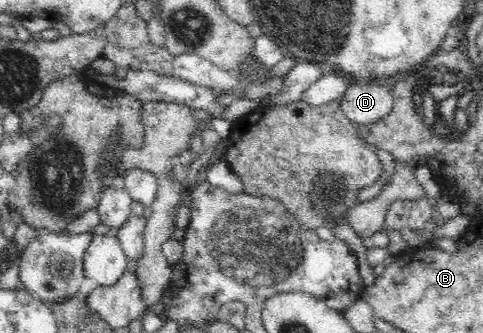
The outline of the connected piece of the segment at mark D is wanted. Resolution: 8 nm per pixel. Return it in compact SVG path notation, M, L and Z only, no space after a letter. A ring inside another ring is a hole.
M355 80L340 99L340 106L346 118L363 127L386 118L393 108L392 81Z

